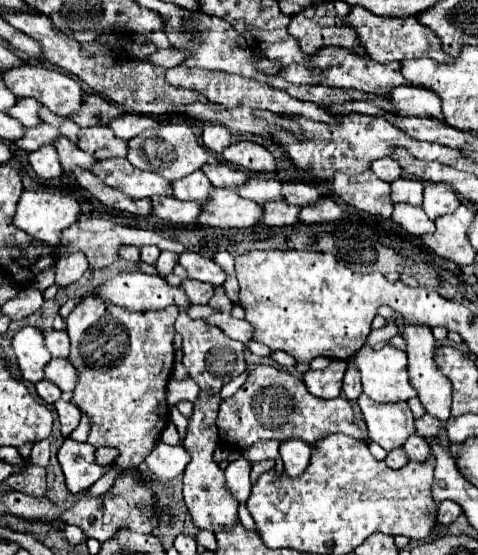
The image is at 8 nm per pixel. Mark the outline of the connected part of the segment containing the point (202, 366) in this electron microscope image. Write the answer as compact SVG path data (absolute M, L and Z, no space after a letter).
M180 313L176 319L176 333L182 335L182 363L188 375L200 387L200 395L194 401L194 411L188 419L188 431L184 439L186 451L192 455L192 461L184 469L184 501L198 529L228 529L238 521L238 503L230 499L230 491L226 491L224 471L212 459L212 453L218 445L218 429L216 415L222 403L220 389L234 377L238 377L246 369L244 361L244 345L226 337L216 325L206 323L206 319L192 319L186 313Z

